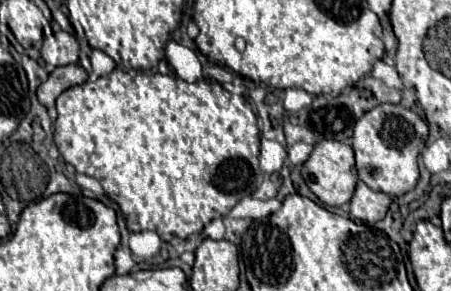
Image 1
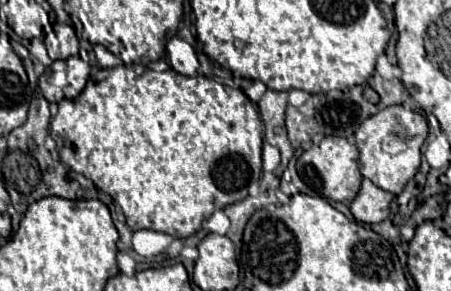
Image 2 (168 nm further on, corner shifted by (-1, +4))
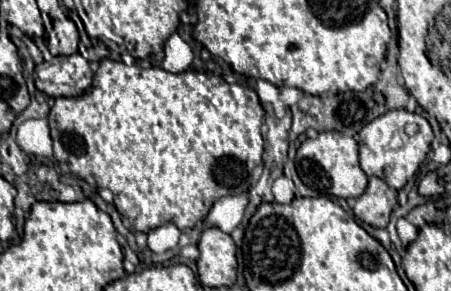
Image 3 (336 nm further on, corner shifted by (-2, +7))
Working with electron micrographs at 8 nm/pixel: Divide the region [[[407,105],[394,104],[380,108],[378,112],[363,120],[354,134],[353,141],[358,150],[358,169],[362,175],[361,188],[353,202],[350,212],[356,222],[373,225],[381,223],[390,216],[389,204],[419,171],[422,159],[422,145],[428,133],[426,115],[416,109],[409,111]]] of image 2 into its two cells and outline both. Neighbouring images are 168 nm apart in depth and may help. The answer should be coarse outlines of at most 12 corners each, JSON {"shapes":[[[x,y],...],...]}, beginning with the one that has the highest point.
{"shapes":[[[380,108],[353,138],[362,178],[402,193],[419,171],[426,115]],[[362,178],[349,204],[356,222],[372,226],[390,216],[393,193]]]}

